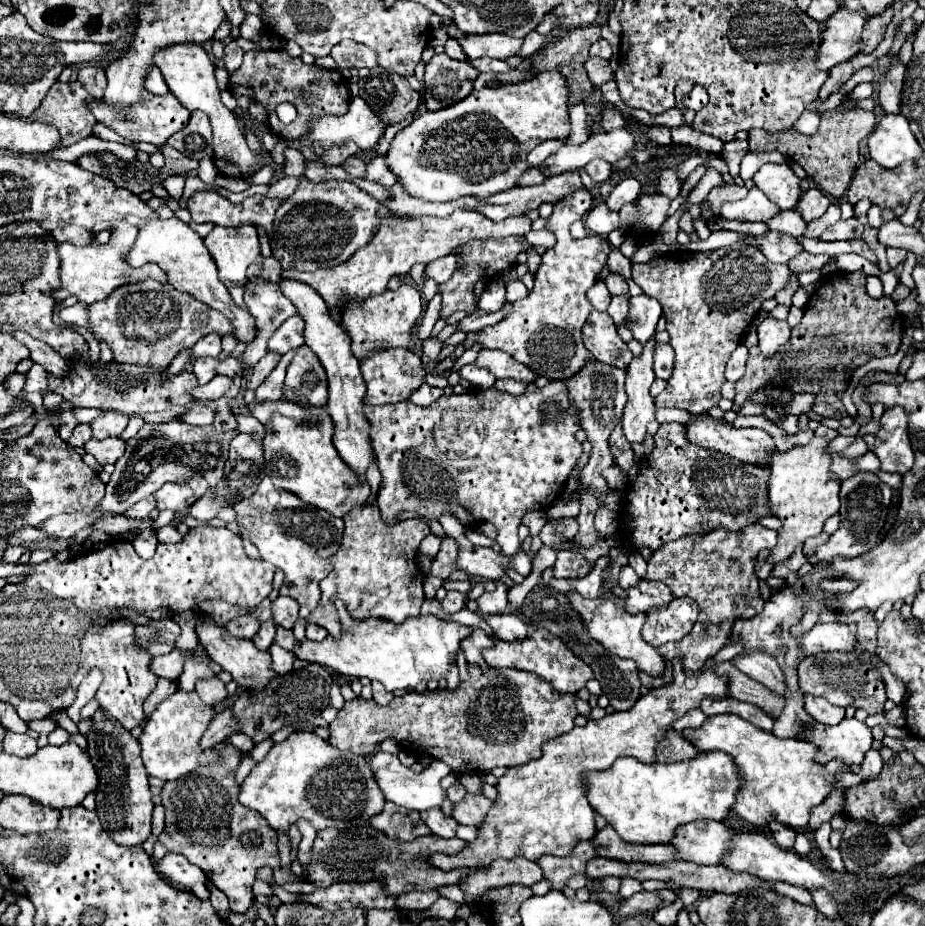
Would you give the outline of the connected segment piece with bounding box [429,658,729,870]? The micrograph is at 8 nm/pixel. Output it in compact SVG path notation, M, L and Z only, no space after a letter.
M675 658L673 674L675 678L671 684L649 690L649 694L641 696L631 710L613 712L601 720L589 718L583 728L575 726L561 738L547 742L541 758L509 768L507 774L499 778L499 796L495 806L489 810L485 824L479 828L475 842L469 842L467 848L455 856L435 854L429 858L431 864L441 870L487 868L497 858L511 860L515 856L523 856L527 860L537 860L543 854L567 856L579 842L591 840L597 834L597 826L595 810L589 806L587 792L583 790L583 776L607 770L623 756L653 762L655 748L671 730L673 720L685 716L685 712L693 708L699 708L703 698L729 696L729 680L725 676L717 676L715 666L705 664L701 670L693 672L693 676L687 676L681 666L681 658Z

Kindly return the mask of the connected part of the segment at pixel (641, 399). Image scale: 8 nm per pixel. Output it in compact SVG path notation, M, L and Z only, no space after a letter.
M653 338L643 346L643 356L631 360L627 368L627 380L625 380L625 390L627 390L627 404L623 410L623 434L627 442L637 442L643 444L647 438L647 424L653 422L655 418L655 402L649 394L651 384L655 382L653 374Z

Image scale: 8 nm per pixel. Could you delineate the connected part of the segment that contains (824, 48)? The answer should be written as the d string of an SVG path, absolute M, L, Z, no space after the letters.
M843 6L827 22L821 46L817 50L817 68L831 70L861 50L861 32L865 18L861 10Z

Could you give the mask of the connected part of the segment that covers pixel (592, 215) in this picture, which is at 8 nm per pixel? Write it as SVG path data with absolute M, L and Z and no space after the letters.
M603 202L591 208L591 212L585 218L585 226L599 236L607 236L611 230L619 228L619 214L611 212Z

